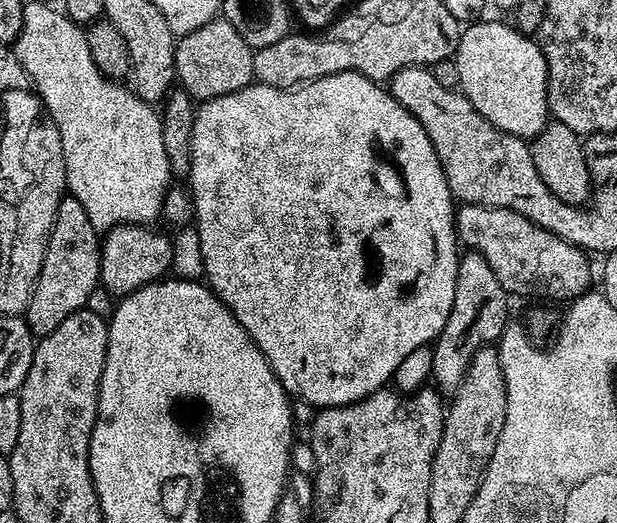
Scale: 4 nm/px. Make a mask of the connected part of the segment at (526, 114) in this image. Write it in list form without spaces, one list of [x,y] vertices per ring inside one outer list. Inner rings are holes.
[[[480,18],[469,23],[460,33],[454,57],[455,83],[459,91],[472,103],[474,110],[478,110],[478,114],[482,114],[482,118],[486,118],[498,130],[521,138],[537,136],[550,123],[546,58],[539,43],[531,35],[520,32],[511,23],[503,24],[500,20],[486,19]]]

